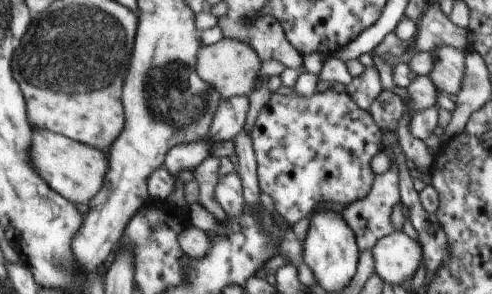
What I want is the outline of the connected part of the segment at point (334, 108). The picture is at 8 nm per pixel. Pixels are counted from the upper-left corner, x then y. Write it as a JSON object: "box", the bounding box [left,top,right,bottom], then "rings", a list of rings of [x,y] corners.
{"box":[250,87,382,227],"rings":[[[329,87],[309,97],[271,94],[256,116],[250,138],[259,189],[271,197],[275,211],[289,227],[310,215],[319,203],[348,205],[365,198],[374,181],[370,159],[382,149],[382,134],[370,112],[359,109],[345,91],[336,92]]]}

